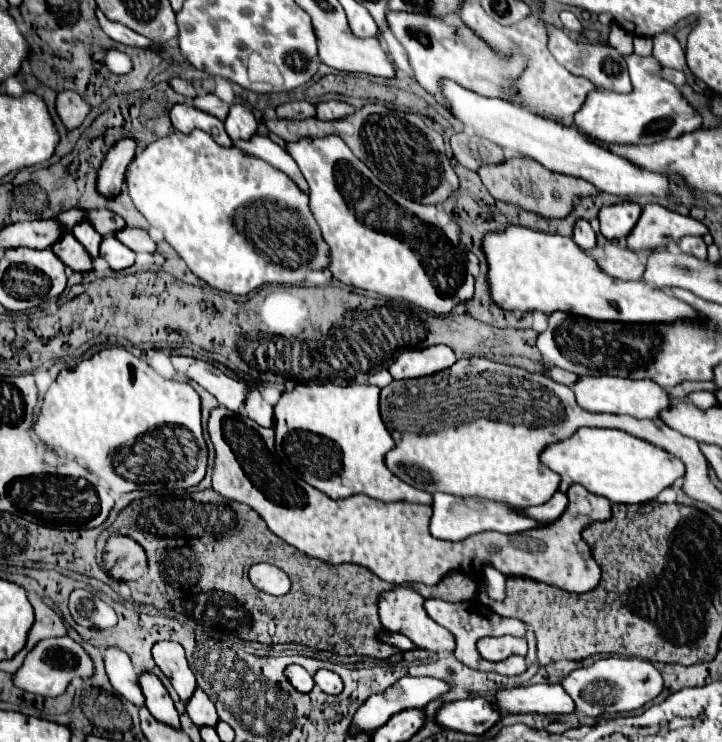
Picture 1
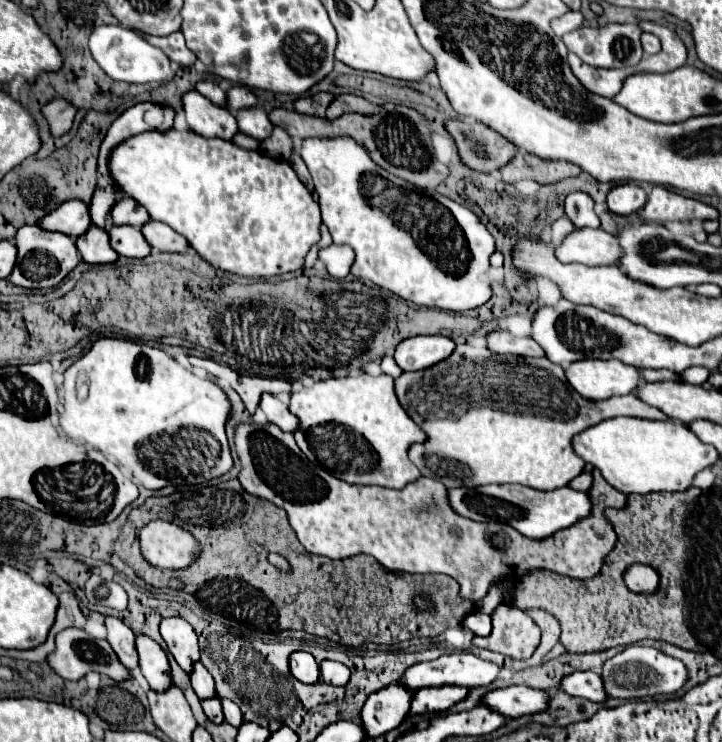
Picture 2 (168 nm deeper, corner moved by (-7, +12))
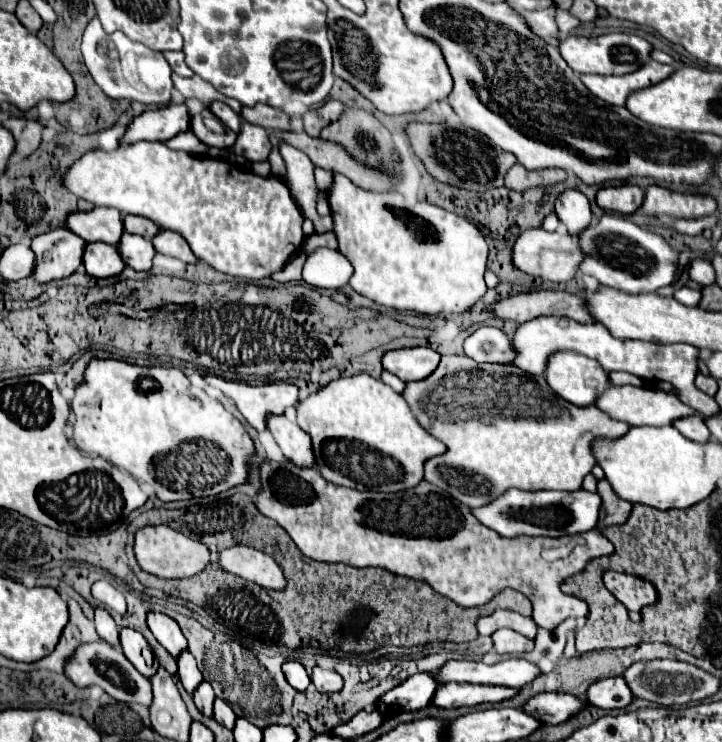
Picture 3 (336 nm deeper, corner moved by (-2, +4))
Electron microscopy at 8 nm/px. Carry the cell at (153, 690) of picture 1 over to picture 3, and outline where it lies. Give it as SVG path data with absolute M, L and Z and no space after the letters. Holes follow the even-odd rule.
M120 628L120 644L122 644L122 652L124 656L134 664L134 668L138 668L140 674L144 676L154 676L156 670L158 670L158 660L154 658L152 664L146 662L144 654L146 650L150 650L146 638L138 632L138 630L132 630L132 628Z

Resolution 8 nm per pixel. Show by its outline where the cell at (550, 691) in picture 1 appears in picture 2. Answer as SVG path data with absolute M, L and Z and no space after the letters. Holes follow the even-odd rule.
M573 672L565 676L565 680L561 680L559 688L569 696L587 698L591 702L603 702L607 698L603 682L595 672Z

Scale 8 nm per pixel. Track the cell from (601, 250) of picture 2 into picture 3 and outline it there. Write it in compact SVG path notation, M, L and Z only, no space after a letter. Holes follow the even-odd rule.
M532 228L532 230L524 230L514 246L512 246L512 264L534 276L534 278L542 278L542 280L550 280L550 282L568 282L574 278L578 264L584 260L584 252L580 252L576 238L570 234L558 234L558 232L546 232L544 228Z

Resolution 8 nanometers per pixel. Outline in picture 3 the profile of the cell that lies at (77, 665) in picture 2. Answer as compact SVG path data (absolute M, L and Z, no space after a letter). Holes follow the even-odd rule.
M94 642L94 644L82 644L74 658L66 664L66 668L76 668L76 680L72 680L76 686L84 688L84 686L100 686L104 688L114 700L118 702L136 702L142 706L150 706L152 704L152 686L150 686L150 678L142 676L130 662L128 658L112 648L108 642Z

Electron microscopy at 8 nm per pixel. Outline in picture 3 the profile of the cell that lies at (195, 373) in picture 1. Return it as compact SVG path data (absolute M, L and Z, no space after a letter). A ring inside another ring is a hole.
M212 378L210 382L236 402L242 416L258 432L266 430L268 416L284 414L286 408L298 402L298 386L288 382L274 382L274 384L262 384L262 386L228 382L222 378L218 380Z

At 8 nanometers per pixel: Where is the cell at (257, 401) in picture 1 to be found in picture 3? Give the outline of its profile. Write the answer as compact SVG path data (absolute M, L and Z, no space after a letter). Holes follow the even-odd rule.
M270 416L268 430L292 464L300 468L316 466L316 460L312 456L312 440L308 434L304 434L304 430L298 428L296 422L290 422L286 416Z

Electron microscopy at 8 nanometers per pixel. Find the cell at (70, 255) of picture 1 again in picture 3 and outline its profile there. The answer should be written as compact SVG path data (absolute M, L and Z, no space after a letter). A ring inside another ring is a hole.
M92 242L84 252L86 272L94 278L110 278L118 276L124 270L124 260L120 260L120 252L116 246L104 242Z

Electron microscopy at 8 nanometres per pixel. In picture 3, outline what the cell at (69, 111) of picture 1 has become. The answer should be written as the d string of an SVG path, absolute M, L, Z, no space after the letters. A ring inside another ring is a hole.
M8 118L4 120L4 128L8 128L16 140L16 148L14 148L16 156L30 156L40 146L42 126L36 120Z

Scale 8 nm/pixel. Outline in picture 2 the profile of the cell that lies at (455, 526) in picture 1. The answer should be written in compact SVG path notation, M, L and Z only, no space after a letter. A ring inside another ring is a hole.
M489 484L481 488L451 488L447 490L449 504L453 512L459 516L465 516L475 522L509 522L515 530L529 538L547 538L555 534L557 530L569 528L577 520L585 518L591 514L591 502L587 492L577 492L571 488L557 488L551 492L541 492L533 490L521 484ZM477 494L479 494L479 504L477 504Z

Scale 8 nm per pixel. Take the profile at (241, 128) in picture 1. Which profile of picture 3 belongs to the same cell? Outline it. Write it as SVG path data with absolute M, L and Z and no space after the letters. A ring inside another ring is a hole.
M242 124L242 130L232 146L232 152L238 156L244 156L248 162L262 162L268 160L268 154L272 150L272 144L268 140L268 132L260 126Z

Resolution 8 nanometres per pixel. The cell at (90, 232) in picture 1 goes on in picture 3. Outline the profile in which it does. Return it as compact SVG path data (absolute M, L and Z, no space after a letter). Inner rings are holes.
M170 104L160 110L148 110L132 120L120 138L120 144L134 144L136 140L170 140L176 134L190 130L190 118L186 104Z

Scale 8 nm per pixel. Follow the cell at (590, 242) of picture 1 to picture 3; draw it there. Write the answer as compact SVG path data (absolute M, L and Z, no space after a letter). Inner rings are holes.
M568 188L558 196L556 214L570 234L582 232L592 220L588 198L580 190L574 190L574 188Z

